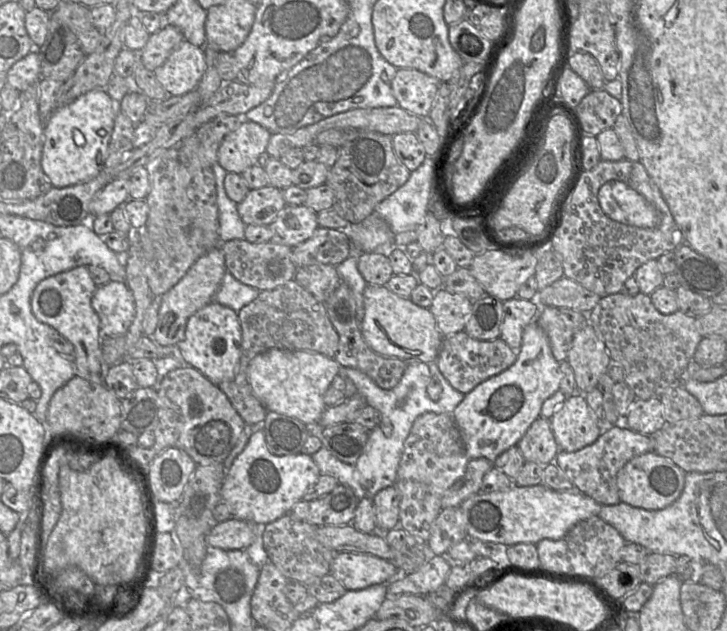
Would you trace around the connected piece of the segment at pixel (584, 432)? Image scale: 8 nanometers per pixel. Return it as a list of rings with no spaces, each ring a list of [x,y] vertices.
[[[576,392],[555,410],[551,428],[560,451],[575,452],[594,443],[605,429],[590,410],[584,394]]]

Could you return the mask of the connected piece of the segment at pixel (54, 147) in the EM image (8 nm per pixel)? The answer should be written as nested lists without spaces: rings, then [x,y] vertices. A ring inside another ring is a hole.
[[[94,89],[50,114],[44,123],[41,167],[52,187],[84,184],[100,173],[107,158],[117,112],[117,104],[106,89]]]

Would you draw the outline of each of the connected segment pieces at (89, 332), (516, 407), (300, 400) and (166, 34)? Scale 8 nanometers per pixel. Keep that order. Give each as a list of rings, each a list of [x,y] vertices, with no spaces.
[[[78,266],[40,281],[31,296],[31,309],[38,321],[49,325],[73,344],[76,374],[92,383],[104,384],[110,366],[102,359],[100,319],[91,305],[96,288],[88,266]]]
[[[532,321],[523,330],[515,363],[465,394],[452,413],[469,459],[486,458],[494,462],[501,453],[517,446],[531,424],[541,417],[543,402],[560,390],[559,366],[546,334]]]
[[[272,348],[257,354],[250,361],[248,366],[248,381],[249,381],[253,395],[261,402],[261,404],[264,406],[264,408],[267,411],[274,411],[276,413],[287,415],[289,417],[295,417],[296,419],[300,420],[301,422],[303,422],[309,427],[318,427],[317,426],[318,421],[326,408],[326,405],[324,402],[325,392],[327,391],[334,377],[340,373],[340,367],[341,367],[340,364],[334,358],[327,357],[318,352],[309,351],[309,350],[284,350],[284,349]]]
[[[164,24],[160,30],[150,35],[144,48],[136,53],[140,53],[145,68],[154,71],[183,40],[185,39],[179,28]]]

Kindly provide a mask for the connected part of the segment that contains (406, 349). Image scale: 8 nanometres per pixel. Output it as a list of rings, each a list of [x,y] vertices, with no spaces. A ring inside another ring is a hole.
[[[367,284],[363,292],[364,318],[361,333],[365,342],[377,354],[401,360],[435,361],[444,336],[438,330],[429,308],[414,304],[390,291],[386,285]]]

